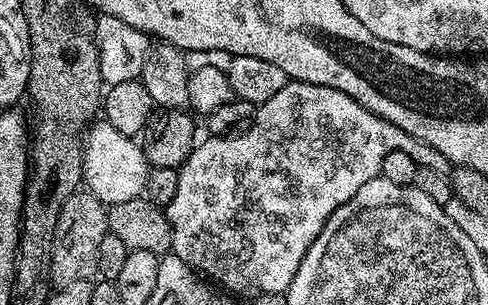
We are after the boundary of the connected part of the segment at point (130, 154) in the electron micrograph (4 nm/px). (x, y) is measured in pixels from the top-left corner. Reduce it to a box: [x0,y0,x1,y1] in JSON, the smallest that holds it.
[83,120,150,206]

